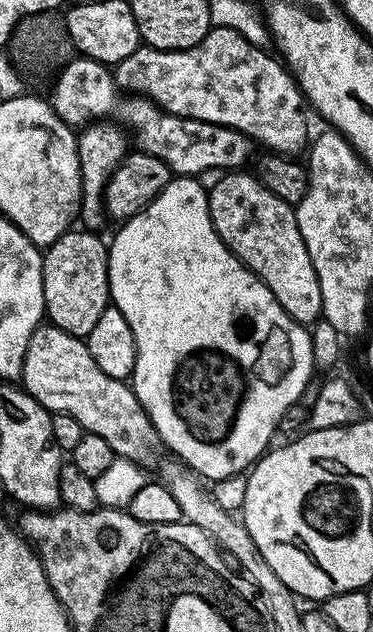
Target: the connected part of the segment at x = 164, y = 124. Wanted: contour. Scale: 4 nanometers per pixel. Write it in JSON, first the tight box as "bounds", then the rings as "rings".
{"bounds":[48,55,252,178],"rings":[[[79,55],[61,65],[56,75],[58,77],[50,88],[48,99],[54,113],[65,124],[85,126],[91,122],[113,122],[129,130],[133,143],[135,140],[138,143],[135,145],[141,151],[160,158],[160,162],[167,164],[174,176],[198,178],[204,170],[238,170],[245,165],[242,163],[246,159],[251,159],[252,141],[249,136],[235,128],[225,128],[212,122],[194,120],[190,116],[174,116],[170,112],[163,112],[153,100],[141,94],[125,96],[118,89],[119,81],[115,73],[99,60],[90,60],[87,56]]]}

